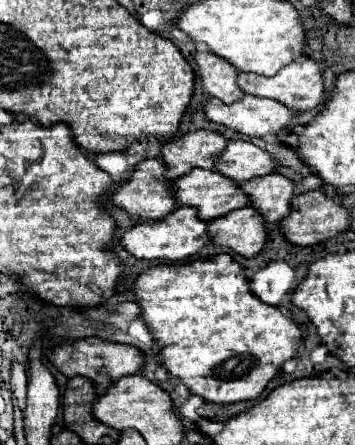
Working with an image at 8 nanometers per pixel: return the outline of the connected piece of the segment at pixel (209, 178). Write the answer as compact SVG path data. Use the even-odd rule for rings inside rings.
M193 169L185 177L177 177L171 189L177 205L195 207L201 221L213 221L233 209L249 205L249 199L235 181L205 169Z

